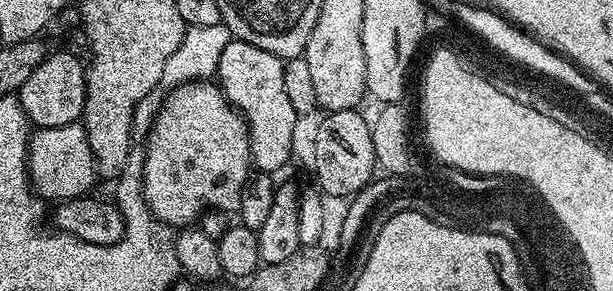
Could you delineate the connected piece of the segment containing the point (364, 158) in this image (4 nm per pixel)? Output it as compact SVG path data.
M348 108L322 115L321 125L313 136L313 172L317 175L315 184L326 197L353 198L374 179L373 171L378 171L375 146L371 142L371 124L359 113Z

